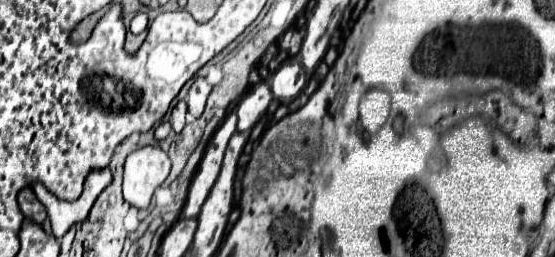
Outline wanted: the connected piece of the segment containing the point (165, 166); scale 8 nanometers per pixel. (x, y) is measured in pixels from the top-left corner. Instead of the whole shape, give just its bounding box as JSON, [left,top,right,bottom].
[123,147,171,209]

